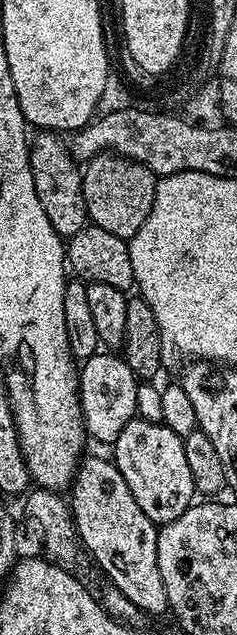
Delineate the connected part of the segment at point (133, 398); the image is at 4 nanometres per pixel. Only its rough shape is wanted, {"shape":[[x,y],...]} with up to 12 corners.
{"shape":[[117,352],[77,371],[85,433],[112,444],[138,417],[139,381]]}

